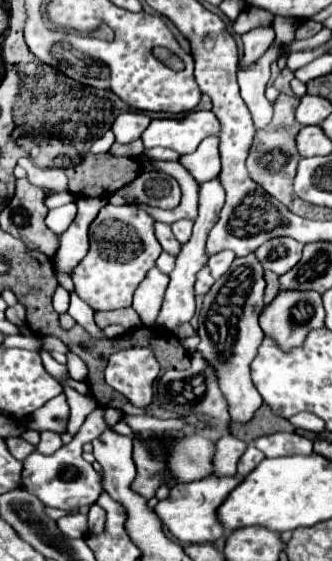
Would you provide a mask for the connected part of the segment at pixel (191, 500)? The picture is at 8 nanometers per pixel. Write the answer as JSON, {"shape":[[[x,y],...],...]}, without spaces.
{"shape":[[[224,476],[224,478],[204,478],[194,480],[188,484],[176,484],[170,490],[166,500],[160,500],[154,508],[156,516],[164,524],[164,528],[182,544],[200,544],[200,542],[214,542],[224,534],[224,528],[216,520],[216,508],[224,502],[224,498],[238,486],[238,478]]]}

